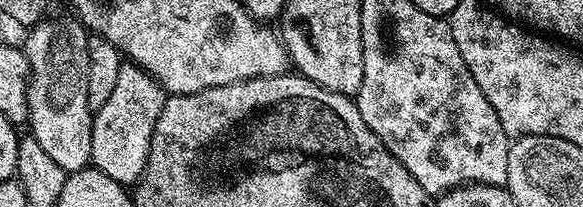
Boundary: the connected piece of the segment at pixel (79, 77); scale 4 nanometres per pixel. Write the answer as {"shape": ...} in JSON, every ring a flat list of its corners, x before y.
{"shape":[[70,17,71,19,50,19,44,18,42,21,35,24,26,32,27,40,21,43,21,50,27,55,27,60,31,66,31,78,27,89,27,113,29,116,30,134,41,145,41,149,45,149,45,153,49,153,49,157,53,157,53,161,57,161,57,165,61,165,61,169,68,173,72,171,82,171,84,167,88,166,91,161,91,150,93,149,93,141,91,140,91,121,93,112,91,106,87,103,89,101,89,53,87,52,87,41,89,32,78,18]]}

